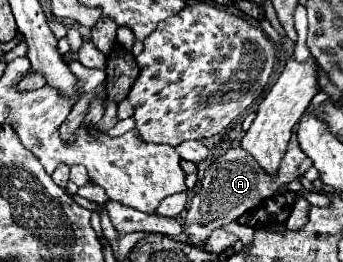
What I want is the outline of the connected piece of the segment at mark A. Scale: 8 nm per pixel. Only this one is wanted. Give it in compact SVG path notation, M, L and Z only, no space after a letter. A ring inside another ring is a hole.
M295 134L291 136L291 142L289 142L289 148L281 160L281 166L279 166L279 174L275 176L275 180L271 180L261 168L259 164L241 148L241 146L235 146L231 148L227 154L215 158L209 168L205 170L205 176L201 180L201 190L191 198L191 206L189 206L189 212L187 212L187 218L185 218L185 232L189 234L189 242L195 244L195 246L201 246L207 242L209 234L215 230L215 228L221 228L223 224L227 222L233 222L237 220L243 212L247 212L249 208L257 206L263 198L269 198L275 194L275 190L281 186L281 184L287 184L287 182L293 182L299 174L303 174L313 162L307 158L307 154L303 154Z

